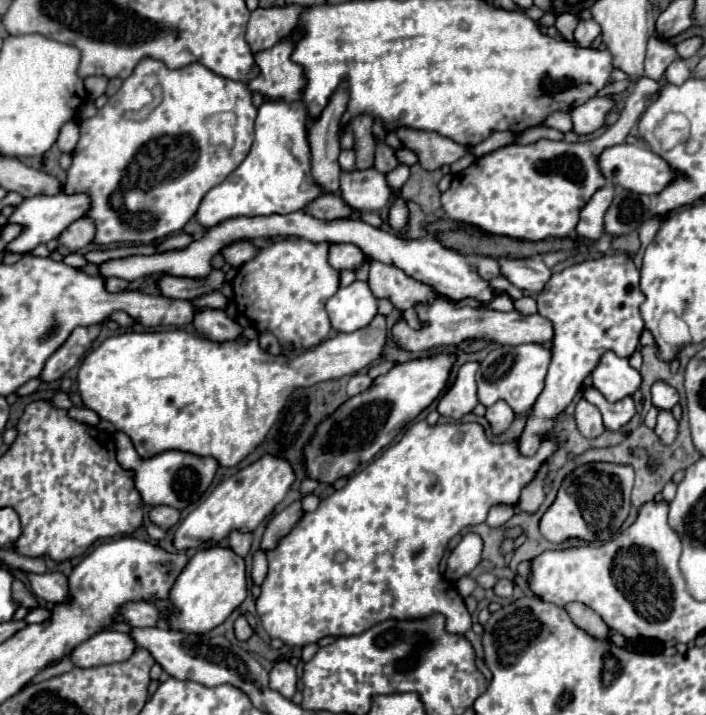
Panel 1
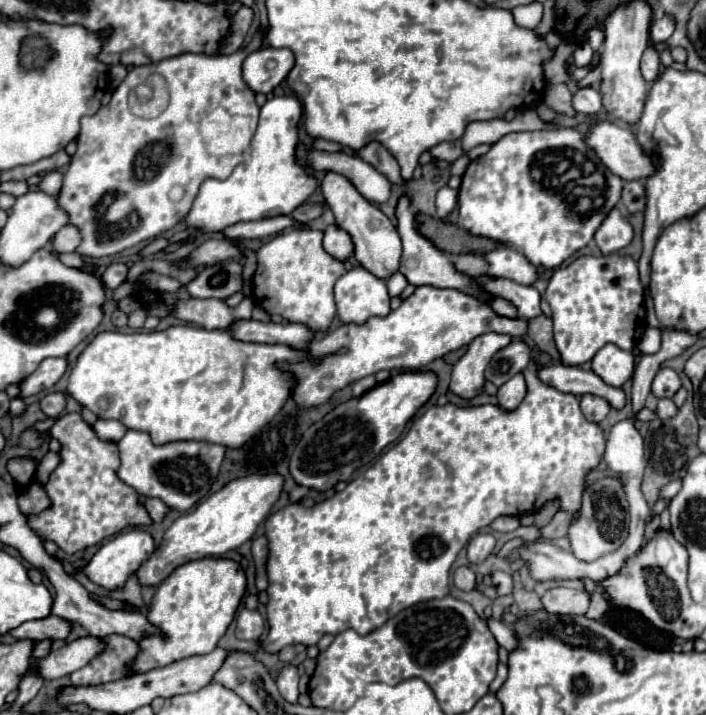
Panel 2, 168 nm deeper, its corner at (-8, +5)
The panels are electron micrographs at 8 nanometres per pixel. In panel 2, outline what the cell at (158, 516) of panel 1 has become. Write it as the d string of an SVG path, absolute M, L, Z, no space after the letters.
M147 498L143 506L145 506L145 510L149 512L149 516L151 516L153 522L161 522L163 516L169 512L169 508L167 508L159 498Z

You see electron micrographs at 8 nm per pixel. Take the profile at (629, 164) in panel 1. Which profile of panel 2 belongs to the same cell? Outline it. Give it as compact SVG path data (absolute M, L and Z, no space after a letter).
M613 120L593 124L585 134L585 144L623 180L643 180L655 172L653 160L639 148L633 130L621 128Z

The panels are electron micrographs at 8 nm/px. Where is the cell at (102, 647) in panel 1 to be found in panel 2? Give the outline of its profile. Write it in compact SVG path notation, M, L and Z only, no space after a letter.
M93 636L79 638L71 644L65 644L59 650L49 652L45 658L31 658L27 674L37 672L43 680L69 676L71 672L83 668L103 648L105 648L105 644L99 638L93 638Z

